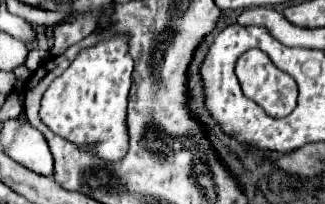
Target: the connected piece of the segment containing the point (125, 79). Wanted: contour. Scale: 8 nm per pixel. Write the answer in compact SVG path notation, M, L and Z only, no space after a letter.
M115 36L93 48L83 50L71 66L57 76L43 94L41 120L59 136L79 142L81 146L95 146L93 152L101 160L120 160L128 150L128 131L125 114L131 88L133 60L127 52L127 38Z

